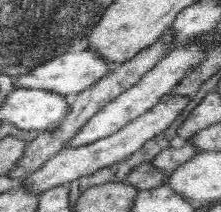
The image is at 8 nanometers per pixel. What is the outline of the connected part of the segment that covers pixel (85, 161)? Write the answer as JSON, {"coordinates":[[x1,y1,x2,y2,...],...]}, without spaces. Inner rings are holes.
{"coordinates":[[173,96,168,100,161,100,157,106,148,110,144,115,134,118,130,124,124,125,118,132,114,132,110,136,82,146,66,146,51,156,41,167,38,167,38,170,32,171,22,182,17,184,29,192,41,194,51,187,69,184,81,176,91,175,97,170,121,161,137,151,147,140,166,130,166,127,188,106,191,98,192,96]]}

